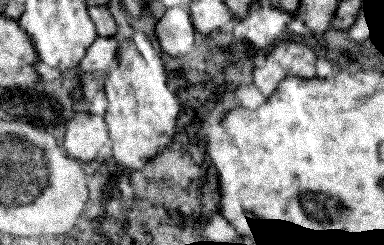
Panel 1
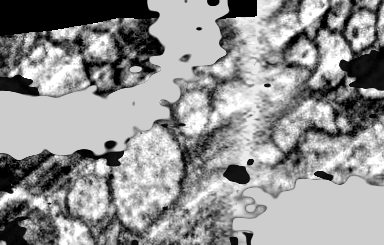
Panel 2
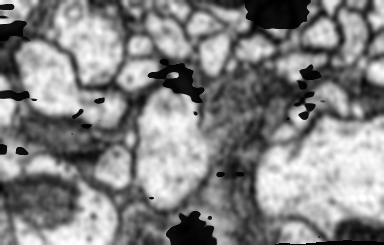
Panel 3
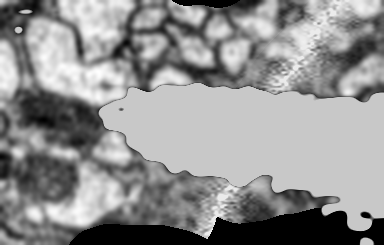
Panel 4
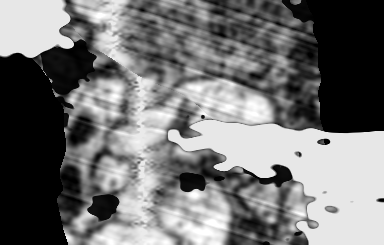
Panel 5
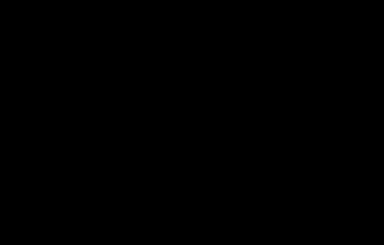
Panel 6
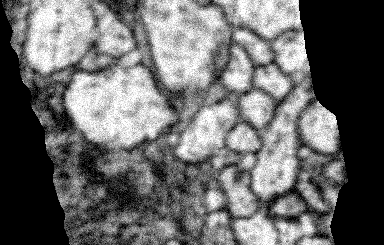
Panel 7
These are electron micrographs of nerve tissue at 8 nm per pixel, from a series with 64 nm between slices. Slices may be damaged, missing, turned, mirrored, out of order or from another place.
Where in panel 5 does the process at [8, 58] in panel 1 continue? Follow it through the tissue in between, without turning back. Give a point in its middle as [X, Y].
[197, 208]

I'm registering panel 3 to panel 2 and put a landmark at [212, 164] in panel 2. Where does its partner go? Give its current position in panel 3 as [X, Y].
[221, 109]

